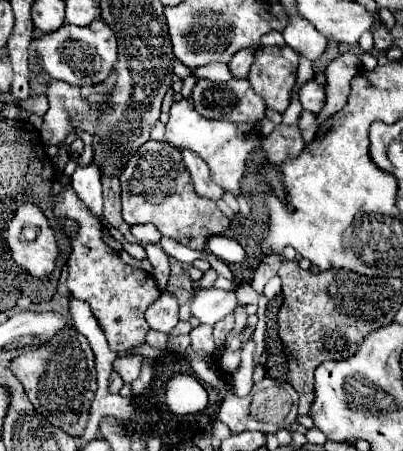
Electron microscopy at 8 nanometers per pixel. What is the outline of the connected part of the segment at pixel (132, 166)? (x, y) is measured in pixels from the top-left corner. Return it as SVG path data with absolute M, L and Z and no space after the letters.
M147 141L137 151L137 155L131 157L119 179L123 219L129 225L153 223L161 231L161 235L171 237L197 251L203 251L211 235L219 235L229 229L229 219L219 211L219 207L213 201L205 201L203 197L197 197L197 193L193 193L193 183L181 159L181 153L169 143Z

